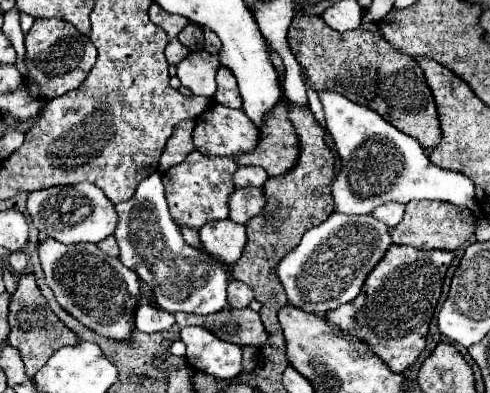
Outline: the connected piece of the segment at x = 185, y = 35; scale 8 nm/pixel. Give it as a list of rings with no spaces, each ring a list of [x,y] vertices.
[[[188,24],[188,26],[180,32],[178,40],[180,40],[188,50],[192,50],[192,52],[194,52],[194,50],[202,50],[202,46],[204,46],[202,28],[196,26],[196,24]]]

